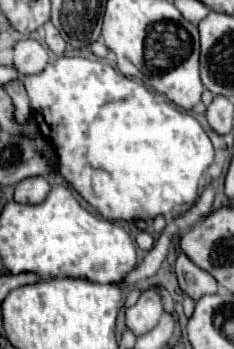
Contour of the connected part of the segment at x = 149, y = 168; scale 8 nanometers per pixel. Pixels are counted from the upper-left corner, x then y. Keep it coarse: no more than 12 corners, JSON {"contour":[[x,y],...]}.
{"contour":[[98,59],[26,75],[60,175],[106,219],[198,199],[202,125]]}

